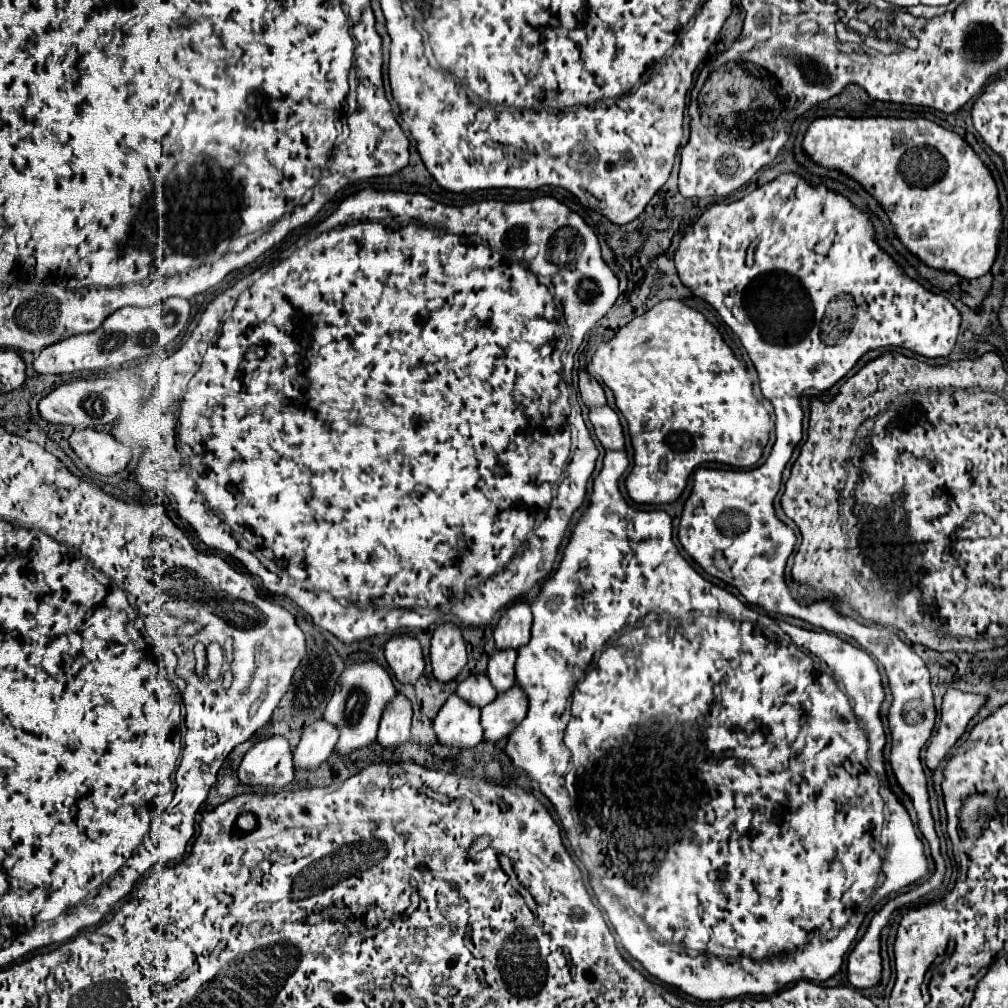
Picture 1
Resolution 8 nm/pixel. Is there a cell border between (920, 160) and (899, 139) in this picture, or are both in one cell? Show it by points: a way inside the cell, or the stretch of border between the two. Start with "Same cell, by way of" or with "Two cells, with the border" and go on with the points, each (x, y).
Same cell, by way of (909, 148)

